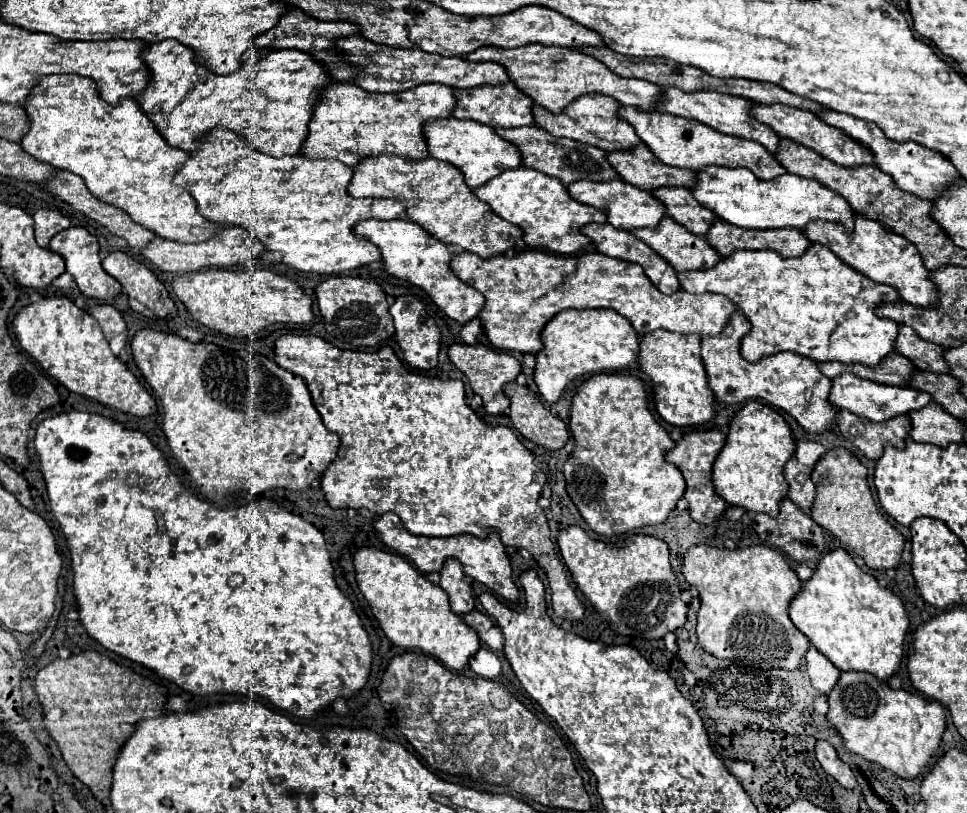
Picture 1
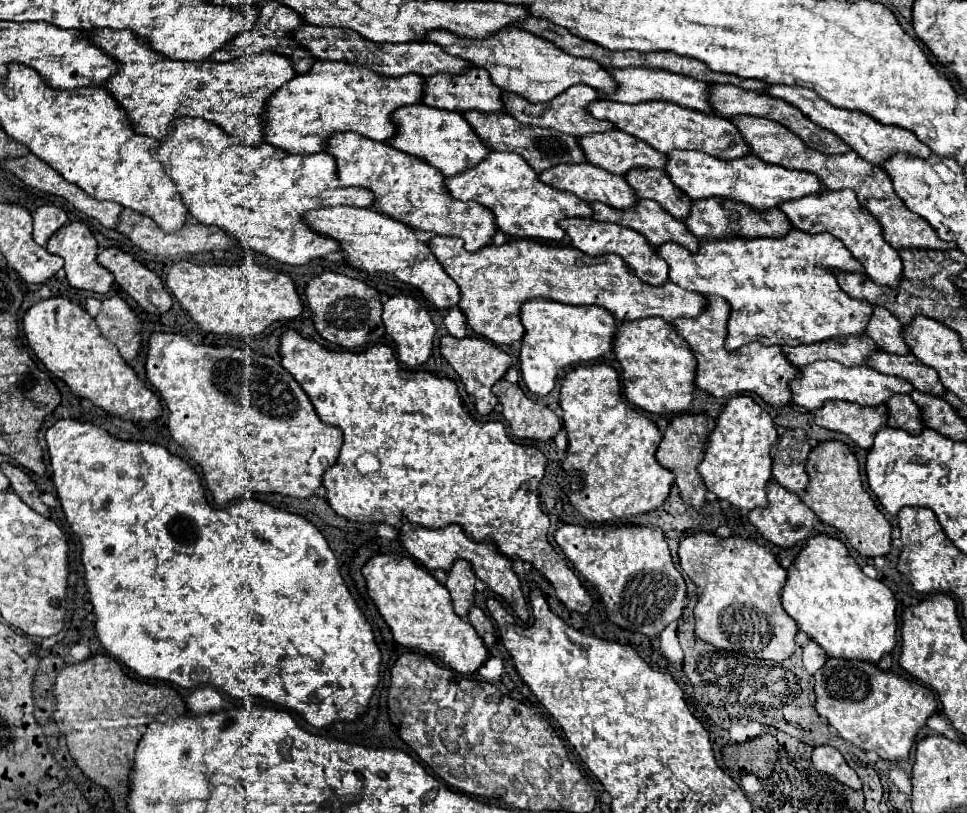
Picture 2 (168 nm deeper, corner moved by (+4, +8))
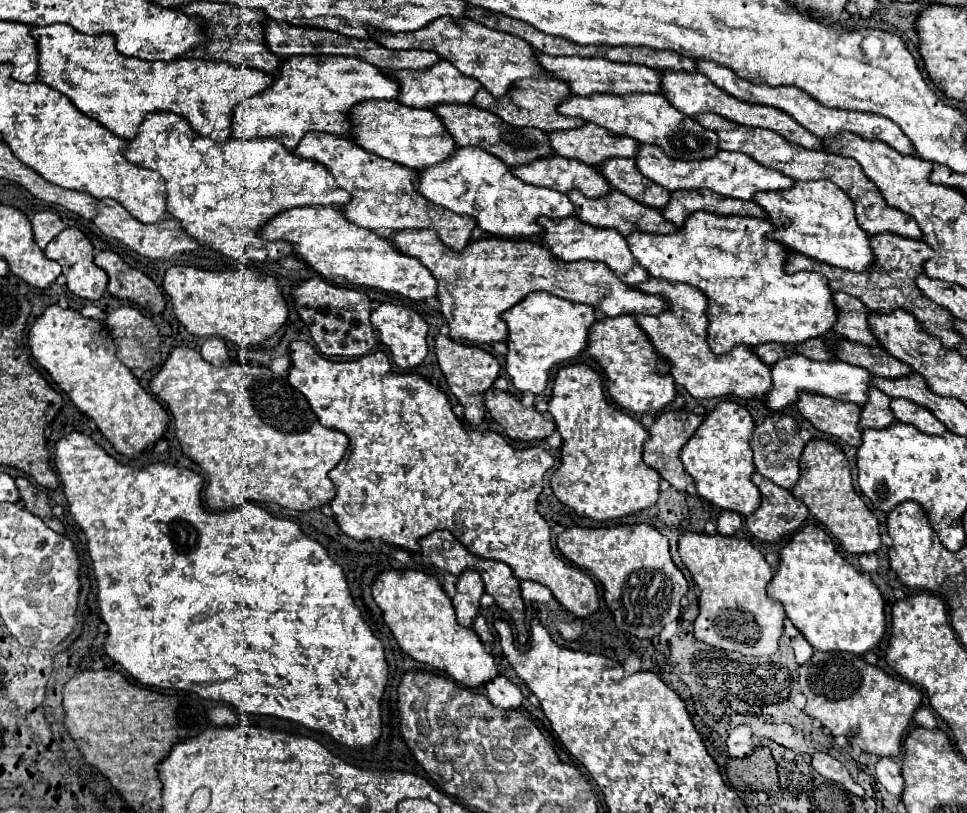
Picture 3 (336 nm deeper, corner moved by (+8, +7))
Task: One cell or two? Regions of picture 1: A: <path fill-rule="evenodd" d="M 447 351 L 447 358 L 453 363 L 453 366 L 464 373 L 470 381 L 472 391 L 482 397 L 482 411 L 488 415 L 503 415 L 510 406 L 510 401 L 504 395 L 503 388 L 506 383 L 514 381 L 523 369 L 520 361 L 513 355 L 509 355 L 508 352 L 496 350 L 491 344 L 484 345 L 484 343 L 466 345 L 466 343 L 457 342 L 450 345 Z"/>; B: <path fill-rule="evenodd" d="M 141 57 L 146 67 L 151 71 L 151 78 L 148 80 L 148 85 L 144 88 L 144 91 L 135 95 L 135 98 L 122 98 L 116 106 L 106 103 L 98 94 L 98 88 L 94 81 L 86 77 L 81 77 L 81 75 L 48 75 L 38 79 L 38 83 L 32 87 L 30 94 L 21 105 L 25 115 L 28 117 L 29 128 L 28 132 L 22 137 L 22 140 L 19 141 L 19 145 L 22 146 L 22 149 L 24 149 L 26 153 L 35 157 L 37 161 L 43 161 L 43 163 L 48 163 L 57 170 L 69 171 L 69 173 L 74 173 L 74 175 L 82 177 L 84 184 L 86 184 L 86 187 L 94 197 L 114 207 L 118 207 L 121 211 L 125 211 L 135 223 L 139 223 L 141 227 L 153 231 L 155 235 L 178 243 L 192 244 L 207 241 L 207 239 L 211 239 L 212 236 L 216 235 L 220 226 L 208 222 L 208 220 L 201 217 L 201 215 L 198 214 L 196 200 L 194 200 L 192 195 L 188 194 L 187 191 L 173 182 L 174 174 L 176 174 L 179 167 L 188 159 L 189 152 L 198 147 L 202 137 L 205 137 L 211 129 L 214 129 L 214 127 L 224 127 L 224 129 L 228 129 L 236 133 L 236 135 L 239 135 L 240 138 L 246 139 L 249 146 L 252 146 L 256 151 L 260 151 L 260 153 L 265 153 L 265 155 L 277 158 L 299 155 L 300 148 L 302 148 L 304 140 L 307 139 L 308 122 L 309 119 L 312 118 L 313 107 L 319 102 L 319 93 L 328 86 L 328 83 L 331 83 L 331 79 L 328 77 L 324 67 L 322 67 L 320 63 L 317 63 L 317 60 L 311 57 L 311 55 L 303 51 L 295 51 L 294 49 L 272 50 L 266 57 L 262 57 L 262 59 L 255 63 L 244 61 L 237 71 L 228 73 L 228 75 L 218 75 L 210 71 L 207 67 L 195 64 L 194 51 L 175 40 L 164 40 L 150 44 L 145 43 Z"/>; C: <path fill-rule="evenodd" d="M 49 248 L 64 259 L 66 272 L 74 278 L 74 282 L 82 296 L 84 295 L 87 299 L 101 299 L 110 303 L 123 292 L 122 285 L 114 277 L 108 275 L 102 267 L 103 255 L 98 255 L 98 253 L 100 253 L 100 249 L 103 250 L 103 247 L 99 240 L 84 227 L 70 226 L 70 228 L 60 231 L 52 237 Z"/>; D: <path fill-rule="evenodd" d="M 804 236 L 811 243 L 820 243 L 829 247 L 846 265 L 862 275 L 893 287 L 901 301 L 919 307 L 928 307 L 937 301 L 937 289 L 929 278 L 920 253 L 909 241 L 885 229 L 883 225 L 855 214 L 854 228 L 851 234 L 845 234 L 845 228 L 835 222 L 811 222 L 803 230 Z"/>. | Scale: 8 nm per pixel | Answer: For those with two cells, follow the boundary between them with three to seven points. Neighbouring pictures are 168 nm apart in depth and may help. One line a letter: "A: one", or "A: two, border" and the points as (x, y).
A: one
B: two, border (134, 98), (133, 100), (152, 123), (155, 130), (171, 146), (188, 152)
C: one
D: one

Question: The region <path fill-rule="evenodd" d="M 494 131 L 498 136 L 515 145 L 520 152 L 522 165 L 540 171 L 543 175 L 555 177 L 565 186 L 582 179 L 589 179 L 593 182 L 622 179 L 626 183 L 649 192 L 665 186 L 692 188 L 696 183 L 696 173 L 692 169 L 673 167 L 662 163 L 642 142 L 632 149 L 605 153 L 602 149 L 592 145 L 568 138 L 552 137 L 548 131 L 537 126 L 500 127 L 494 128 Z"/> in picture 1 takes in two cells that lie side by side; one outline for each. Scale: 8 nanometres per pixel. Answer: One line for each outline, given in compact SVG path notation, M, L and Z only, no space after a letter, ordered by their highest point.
M523 126L515 128L494 128L498 136L515 145L520 152L522 165L540 171L543 175L555 177L565 186L589 179L593 182L605 182L619 179L617 171L607 161L607 153L598 147L573 141L568 138L552 137L545 129L537 126Z
M642 142L632 149L608 152L607 161L619 179L648 192L665 186L692 188L696 183L692 169L662 163Z

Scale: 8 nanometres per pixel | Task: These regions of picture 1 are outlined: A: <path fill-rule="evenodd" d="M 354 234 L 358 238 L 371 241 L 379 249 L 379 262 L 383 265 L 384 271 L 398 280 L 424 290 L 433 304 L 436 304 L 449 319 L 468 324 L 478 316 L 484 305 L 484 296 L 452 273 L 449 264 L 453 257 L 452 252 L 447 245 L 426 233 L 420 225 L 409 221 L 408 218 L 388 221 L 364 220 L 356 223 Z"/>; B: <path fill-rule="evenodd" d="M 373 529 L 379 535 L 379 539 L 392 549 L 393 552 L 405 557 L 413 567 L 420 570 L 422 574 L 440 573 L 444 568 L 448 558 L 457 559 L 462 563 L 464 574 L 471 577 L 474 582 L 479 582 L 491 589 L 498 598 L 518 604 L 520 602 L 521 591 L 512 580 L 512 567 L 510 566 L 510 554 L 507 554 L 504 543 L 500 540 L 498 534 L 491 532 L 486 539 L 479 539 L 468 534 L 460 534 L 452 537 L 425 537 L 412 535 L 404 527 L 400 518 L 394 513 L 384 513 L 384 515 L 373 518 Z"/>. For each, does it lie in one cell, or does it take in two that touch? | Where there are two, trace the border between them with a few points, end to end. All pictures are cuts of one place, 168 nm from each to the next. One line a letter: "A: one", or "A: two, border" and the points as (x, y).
A: one
B: one

